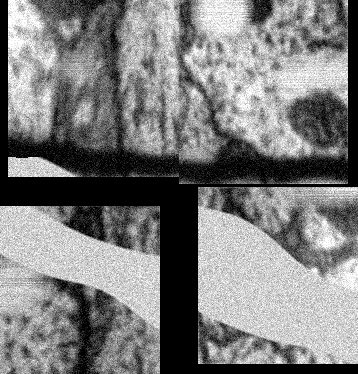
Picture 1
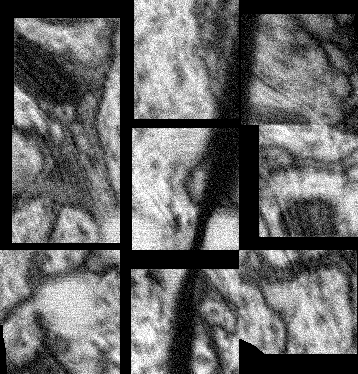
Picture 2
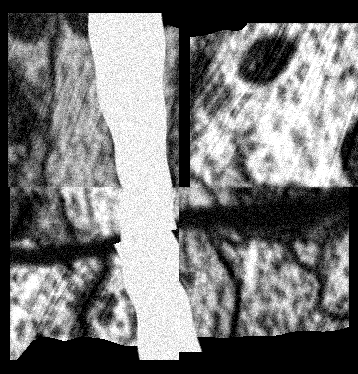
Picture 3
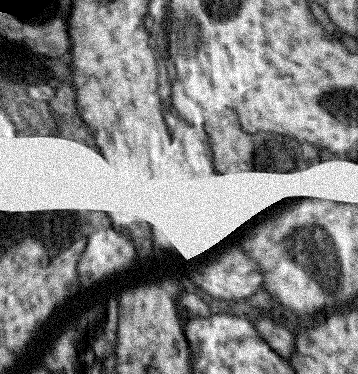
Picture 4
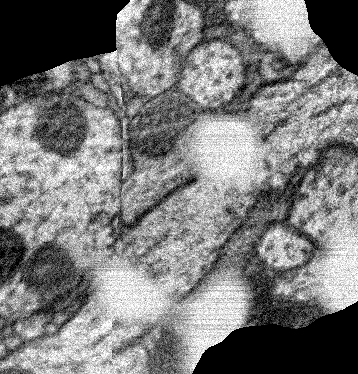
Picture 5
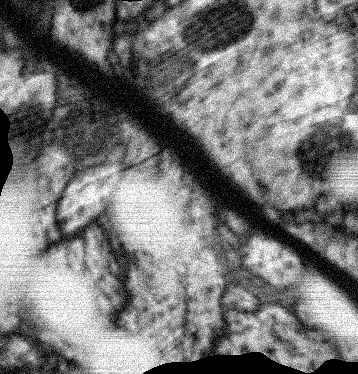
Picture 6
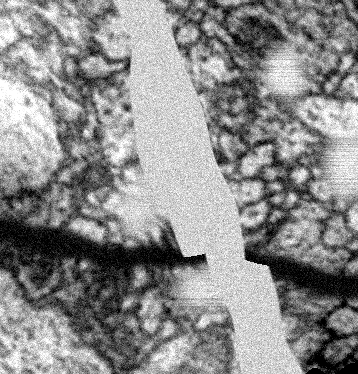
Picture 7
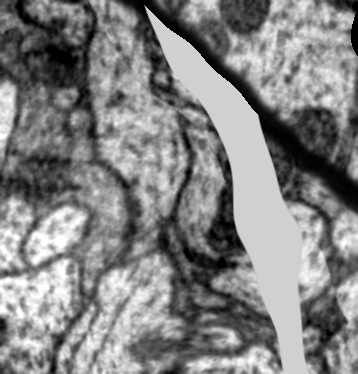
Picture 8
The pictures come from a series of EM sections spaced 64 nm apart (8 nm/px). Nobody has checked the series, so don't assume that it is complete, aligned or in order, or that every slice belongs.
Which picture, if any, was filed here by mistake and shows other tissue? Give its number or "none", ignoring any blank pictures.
7

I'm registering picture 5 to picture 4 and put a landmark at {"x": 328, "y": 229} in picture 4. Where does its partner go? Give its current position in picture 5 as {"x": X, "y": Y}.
{"x": 136, "y": 27}

